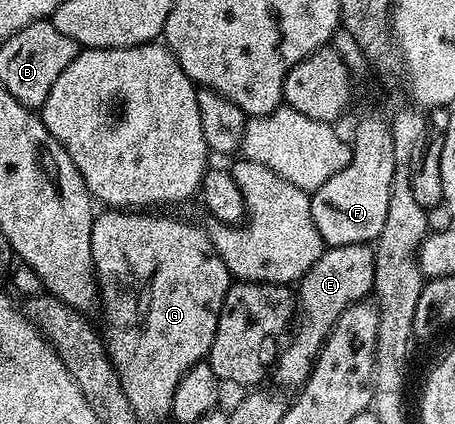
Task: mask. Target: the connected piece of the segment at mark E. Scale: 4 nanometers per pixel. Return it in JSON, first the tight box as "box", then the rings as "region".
{"box":[273,243,375,389],"region":[[[366,243],[327,247],[323,256],[297,284],[297,314],[293,330],[275,360],[273,379],[283,387],[298,389],[306,383],[331,327],[353,304],[366,300],[375,289],[375,248]]]}

